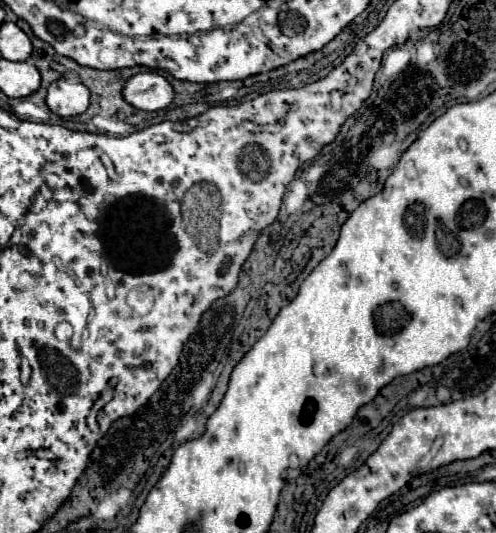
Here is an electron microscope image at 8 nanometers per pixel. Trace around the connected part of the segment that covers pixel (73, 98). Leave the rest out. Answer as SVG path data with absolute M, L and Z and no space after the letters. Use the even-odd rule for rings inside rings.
M59 79L47 87L45 103L59 117L73 117L89 107L89 89L79 81Z

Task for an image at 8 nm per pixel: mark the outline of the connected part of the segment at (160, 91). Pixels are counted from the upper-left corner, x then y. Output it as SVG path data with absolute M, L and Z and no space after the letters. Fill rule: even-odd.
M153 71L137 73L125 81L123 99L141 111L159 111L173 101L173 87L169 81Z

